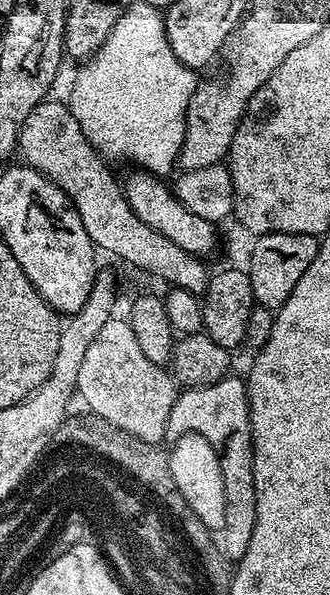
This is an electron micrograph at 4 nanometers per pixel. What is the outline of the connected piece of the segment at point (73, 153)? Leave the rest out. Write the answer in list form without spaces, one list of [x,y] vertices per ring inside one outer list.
[[[45,101],[38,104],[34,113],[30,113],[30,117],[26,117],[22,125],[18,151],[21,156],[24,154],[23,162],[33,167],[38,173],[45,175],[54,185],[58,185],[62,193],[66,193],[93,247],[101,252],[109,251],[110,254],[117,255],[118,258],[125,259],[126,262],[133,263],[134,266],[141,267],[142,270],[149,271],[150,274],[157,275],[160,279],[165,279],[168,285],[182,287],[197,297],[203,296],[210,278],[210,271],[204,268],[205,260],[186,253],[186,249],[182,249],[182,245],[174,245],[170,237],[162,237],[162,233],[152,231],[150,225],[146,225],[132,212],[132,206],[124,196],[121,180],[119,178],[116,180],[115,173],[106,165],[108,163],[104,155],[92,147],[91,141],[84,135],[78,121],[72,115],[69,104],[64,101],[62,103],[52,102]]]

